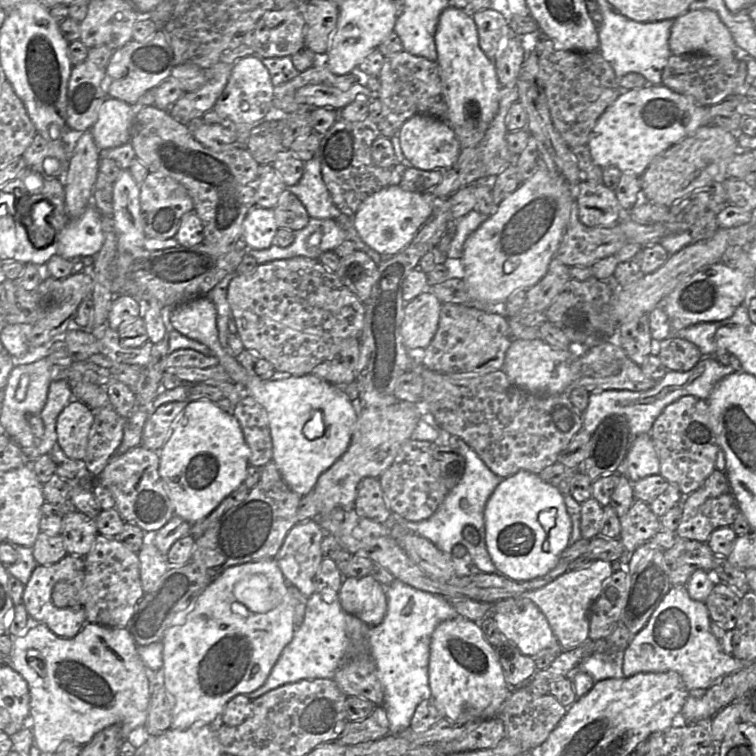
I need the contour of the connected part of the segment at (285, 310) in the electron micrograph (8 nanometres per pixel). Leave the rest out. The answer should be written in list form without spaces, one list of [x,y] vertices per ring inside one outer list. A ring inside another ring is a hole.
[[[296,256],[289,259],[273,260],[267,263],[258,264],[257,267],[246,274],[236,275],[228,286],[227,300],[229,302],[233,319],[237,326],[237,334],[239,335],[245,349],[254,354],[258,354],[268,362],[270,362],[276,371],[286,372],[292,375],[310,374],[312,370],[320,363],[333,358],[339,351],[340,344],[347,338],[360,339],[364,327],[365,307],[357,296],[349,290],[338,278],[337,274],[329,271],[318,259],[311,259],[304,256]]]

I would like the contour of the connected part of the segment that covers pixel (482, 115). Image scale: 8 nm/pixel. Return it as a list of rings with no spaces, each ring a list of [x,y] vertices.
[[[453,6],[447,7],[440,15],[435,32],[437,63],[448,106],[447,123],[454,130],[461,148],[475,147],[482,140],[495,117],[502,85],[492,60],[479,45],[476,24],[470,14]]]

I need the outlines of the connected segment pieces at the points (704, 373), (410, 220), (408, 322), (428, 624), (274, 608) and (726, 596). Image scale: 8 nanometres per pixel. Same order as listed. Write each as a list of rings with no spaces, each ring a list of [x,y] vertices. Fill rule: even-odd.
[[[708,356],[703,357],[689,371],[668,371],[653,388],[646,391],[594,390],[590,393],[588,407],[583,412],[582,429],[593,434],[607,417],[621,415],[628,422],[633,442],[638,435],[651,432],[654,422],[668,405],[688,395],[707,400],[715,385],[734,372],[731,365],[724,366],[713,356]]]
[[[388,185],[362,202],[352,217],[352,223],[360,238],[371,249],[381,256],[393,256],[413,240],[420,228],[431,218],[436,206],[437,199],[431,192],[410,192],[403,190],[400,185]]]
[[[428,288],[405,304],[401,335],[409,351],[425,349],[430,344],[438,329],[441,307]]]
[[[397,579],[385,587],[387,611],[381,624],[367,628],[367,648],[384,691],[384,708],[389,733],[397,735],[410,727],[413,714],[424,700],[430,699],[430,641],[435,628],[443,621],[458,617],[444,597],[415,589]]]
[[[274,558],[252,561],[240,565],[235,565],[223,571],[205,591],[195,600],[193,605],[184,614],[183,618],[175,625],[171,626],[165,633],[163,640],[163,682],[172,701],[172,729],[185,730],[199,721],[205,721],[208,724],[216,724],[220,719],[221,713],[226,704],[238,694],[250,694],[264,685],[269,674],[279,659],[283,649],[292,640],[295,632],[294,624],[294,598],[290,593],[290,585],[284,578],[276,560]],[[240,602],[247,608],[247,616],[240,616],[232,611],[232,604]]]
[[[716,582],[705,601],[711,621],[722,628],[733,630],[739,613],[742,595],[724,583]]]

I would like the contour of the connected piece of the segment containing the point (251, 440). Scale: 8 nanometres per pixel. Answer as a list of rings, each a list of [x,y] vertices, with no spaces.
[[[245,394],[233,410],[251,450],[250,465],[262,467],[272,461],[273,446],[265,409],[254,397]]]

